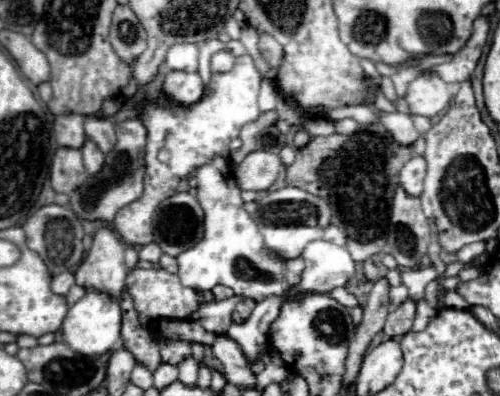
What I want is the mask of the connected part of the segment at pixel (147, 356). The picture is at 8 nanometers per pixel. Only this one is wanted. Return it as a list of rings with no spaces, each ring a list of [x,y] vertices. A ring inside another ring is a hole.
[[[123,290],[123,294],[121,294],[121,312],[123,312],[121,336],[123,336],[125,348],[129,348],[133,352],[133,356],[137,356],[137,362],[145,364],[153,372],[161,362],[159,342],[149,332],[149,328],[141,326],[137,310],[133,306],[133,298],[127,290]]]

